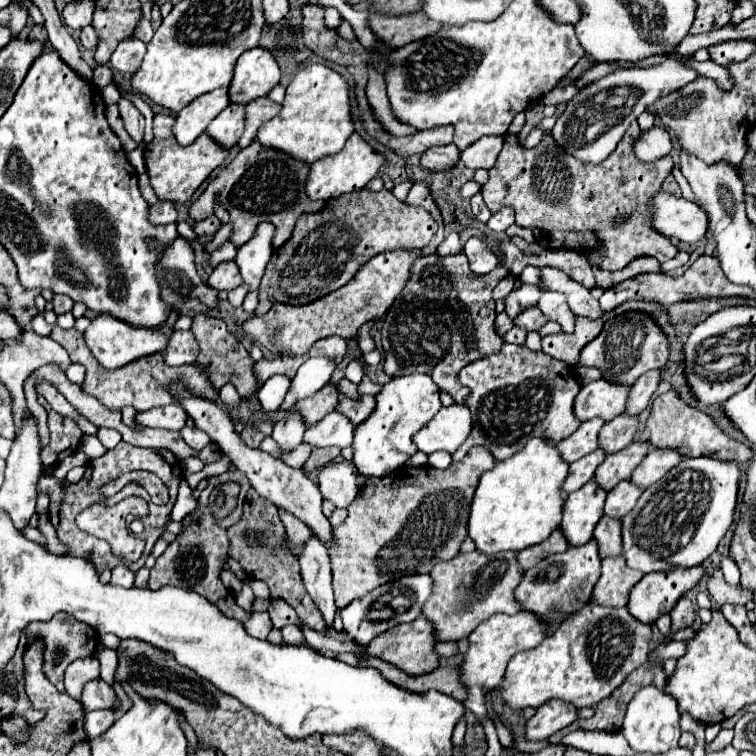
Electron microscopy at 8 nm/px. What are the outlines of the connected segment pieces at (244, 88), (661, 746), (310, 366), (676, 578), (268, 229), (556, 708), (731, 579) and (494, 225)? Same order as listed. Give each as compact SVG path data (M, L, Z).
M261 47L245 51L233 67L233 81L229 83L231 103L249 103L265 97L281 79L281 71L273 55Z
M645 687L645 689L639 689L633 695L633 699L627 707L627 715L625 715L625 721L623 721L623 727L621 727L621 735L627 739L627 743L635 751L639 751L639 753L643 753L643 751L665 753L665 751L677 747L681 733L677 701L669 693L659 691L657 687Z
M315 357L315 359L307 359L295 379L293 379L293 387L291 391L287 393L285 401L283 401L283 409L289 409L291 405L295 405L299 399L305 399L313 393L317 393L319 389L323 389L329 381L331 381L331 375L335 371L335 363L333 359L327 359L327 357Z
M701 567L671 569L667 573L649 573L635 587L629 597L627 609L641 623L655 623L661 615L669 613L675 603L703 577Z
M261 223L257 227L257 235L249 243L239 247L235 255L235 263L241 271L241 277L245 283L249 283L251 289L259 287L261 277L265 273L265 265L271 259L273 233L275 233L275 227L271 223Z
M549 701L545 705L541 705L535 713L535 717L531 717L525 725L525 735L531 741L539 741L539 739L547 739L549 735L553 735L555 731L569 727L573 721L577 719L577 707L569 705L565 701Z
M723 557L721 559L721 569L723 569L723 575L725 575L725 581L731 583L731 585L739 585L739 569L735 565L735 561L731 557Z
M505 207L505 209L497 211L497 213L493 213L493 217L487 221L487 227L489 227L491 231L503 233L509 225L513 225L513 221L515 221L515 217L513 217L513 209Z

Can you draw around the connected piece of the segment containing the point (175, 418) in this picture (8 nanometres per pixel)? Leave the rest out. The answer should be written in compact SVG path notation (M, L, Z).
M165 405L165 407L153 407L149 411L137 411L135 423L143 427L167 429L179 431L185 427L187 413L180 405Z

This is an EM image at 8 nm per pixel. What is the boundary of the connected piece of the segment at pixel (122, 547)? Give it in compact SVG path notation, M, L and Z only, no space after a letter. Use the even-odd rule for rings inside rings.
M129 497L113 507L93 503L77 516L76 524L89 535L107 539L115 555L121 555L127 561L137 561L145 549L145 541L137 541L129 535L125 525L125 517L129 513L145 517L149 507L141 497Z

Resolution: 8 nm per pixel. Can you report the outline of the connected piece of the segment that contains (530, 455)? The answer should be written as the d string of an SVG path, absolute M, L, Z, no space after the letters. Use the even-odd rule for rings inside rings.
M533 439L523 447L523 451L483 473L467 521L467 535L473 539L475 549L481 553L521 551L545 541L561 523L561 485L567 471L569 463L559 457L553 443Z

